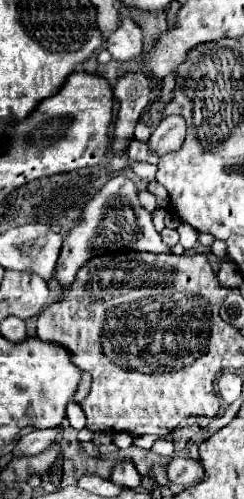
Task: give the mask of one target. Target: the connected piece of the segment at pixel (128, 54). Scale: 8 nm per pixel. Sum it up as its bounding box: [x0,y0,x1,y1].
[107,18,143,60]

